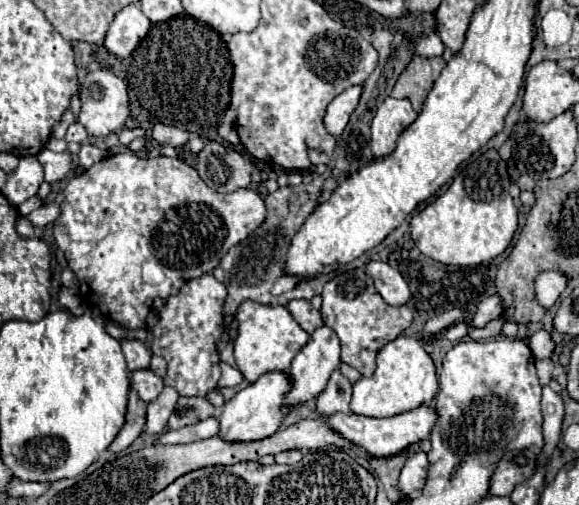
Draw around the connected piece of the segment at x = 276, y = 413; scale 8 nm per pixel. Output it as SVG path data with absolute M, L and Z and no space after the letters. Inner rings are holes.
M267 373L255 383L241 389L231 401L225 403L223 413L219 415L219 437L227 443L251 443L271 437L279 423L287 417L287 409L281 407L283 395L289 391L287 373Z

